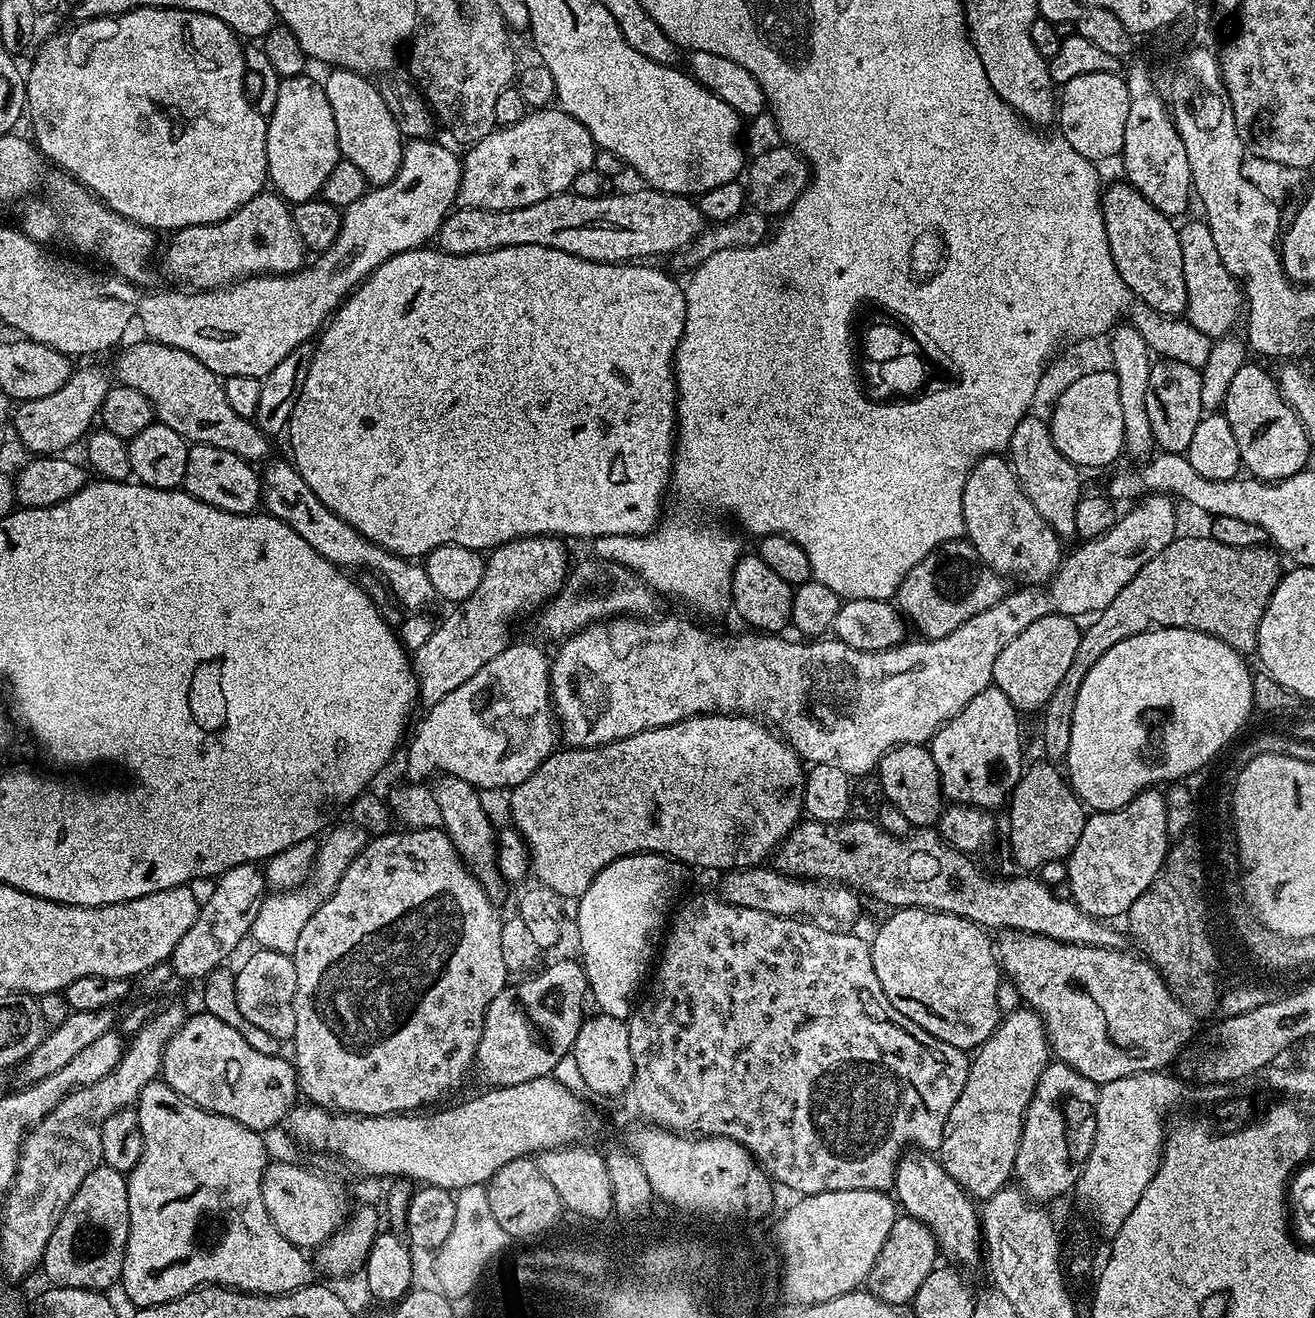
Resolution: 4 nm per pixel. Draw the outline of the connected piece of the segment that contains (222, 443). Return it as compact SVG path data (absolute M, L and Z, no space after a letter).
M147 338L141 341L141 344L130 345L117 358L115 379L138 390L138 394L146 394L159 423L170 426L170 430L192 444L209 444L218 450L230 450L230 454L238 454L249 462L269 459L269 437L255 422L242 418L242 414L231 408L221 377L202 366L198 358L186 354L186 350L157 344Z

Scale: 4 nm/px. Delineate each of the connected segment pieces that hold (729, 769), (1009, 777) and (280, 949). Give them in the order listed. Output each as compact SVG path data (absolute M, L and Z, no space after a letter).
M709 714L707 716L690 716L686 720L679 720L676 724L670 726L662 726L661 728L645 728L643 732L634 734L630 738L622 738L615 740L609 744L599 744L597 748L569 748L565 747L563 750L557 750L551 756L547 756L542 762L542 766L538 766L538 770L534 770L534 774L530 774L530 778L526 778L526 782L522 782L518 787L511 789L510 796L512 796L512 820L520 837L523 838L524 843L528 846L528 855L530 857L530 872L534 877L537 876L539 883L545 888L549 888L563 898L579 898L583 892L590 886L590 882L594 882L596 875L601 872L606 866L610 866L610 862L614 862L623 856L635 856L637 854L659 854L662 856L670 856L673 860L685 865L691 866L693 864L696 868L720 868L719 870L731 870L733 868L755 868L763 865L764 860L773 855L780 844L790 834L790 830L796 827L802 819L804 812L804 778L806 775L805 765L802 763L800 755L794 751L783 736L777 734L767 723L761 722L759 719L753 718L748 714Z
M993 686L982 690L978 698L971 700L953 720L938 729L930 741L930 747L934 766L938 766L940 787L951 803L996 810L1000 803L1003 805L1009 799L1026 769L1024 748L1020 745L1020 719L1021 713L1012 705L1010 698Z
M344 822L344 825L337 826L331 827L317 845L311 869L303 883L291 889L276 890L265 895L250 933L251 939L254 938L261 949L291 955L298 946L299 935L302 934L306 922L337 889L342 875L365 848L368 841L365 829L351 822Z

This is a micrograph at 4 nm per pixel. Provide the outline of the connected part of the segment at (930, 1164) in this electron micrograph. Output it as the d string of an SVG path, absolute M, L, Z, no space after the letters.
M908 1150L903 1153L896 1166L894 1196L907 1215L922 1222L936 1235L939 1251L943 1255L945 1252L953 1260L949 1260L953 1265L981 1263L982 1229L977 1205L973 1197L958 1182L954 1182L950 1174L946 1174L933 1153L923 1150Z

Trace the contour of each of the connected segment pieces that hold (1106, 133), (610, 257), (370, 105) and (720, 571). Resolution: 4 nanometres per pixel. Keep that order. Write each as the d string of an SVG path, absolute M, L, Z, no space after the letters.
M1114 72L1078 74L1078 78L1070 78L1058 92L1059 135L1087 160L1101 162L1111 156L1119 157L1123 153L1129 109L1128 82L1123 75Z
M640 186L640 189L637 192L620 192L617 196L612 196L613 194L605 194L599 196L598 198L582 198L581 196L576 196L571 192L571 190L567 192L559 192L558 194L554 194L550 198L542 198L542 202L534 202L534 206L522 206L521 208L515 208L514 210L482 210L481 208L462 208L457 207L455 210L448 213L447 216L444 217L444 221L440 223L440 228L437 230L434 237L434 244L437 249L441 252L449 252L450 254L454 254L455 256L465 256L466 254L478 254L479 252L489 252L490 250L498 250L499 248L509 248L510 246L550 246L554 250L562 250L566 254L574 254L578 258L582 258L583 260L593 260L594 262L598 262L599 264L618 264L621 262L636 262L641 258L648 258L644 256L664 256L667 257L669 254L673 252L679 252L680 249L685 248L688 244L693 243L696 237L700 235L702 229L705 227L706 221L704 219L704 215L700 212L700 205L697 203L695 199L689 198L687 196L679 196L678 194L670 194L669 192L659 192L656 188L650 188L647 186Z
M345 68L331 69L329 73L322 83L334 113L341 157L358 166L358 170L366 174L369 185L388 184L401 167L405 143L379 87L374 82L372 84L369 81L371 79L363 73L347 71Z
M666 520L643 536L599 536L594 541L595 559L609 560L626 566L632 572L638 573L648 583L649 588L661 597L673 596L674 599L681 600L708 616L720 616L724 611L729 611L732 608L732 572L742 555L739 542L712 540L710 529L699 528L688 520Z

